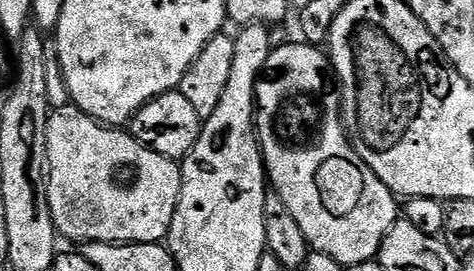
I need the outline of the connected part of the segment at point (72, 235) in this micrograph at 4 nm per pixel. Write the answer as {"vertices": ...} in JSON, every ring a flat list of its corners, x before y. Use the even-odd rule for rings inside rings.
{"vertices":[[76,105,51,109,47,121,49,179,48,207,52,223,60,238,86,243,109,241,133,245,153,245,162,242,171,232,173,215,183,186,183,170,173,157,157,155,145,147,130,132,119,127,108,127,85,115]]}

